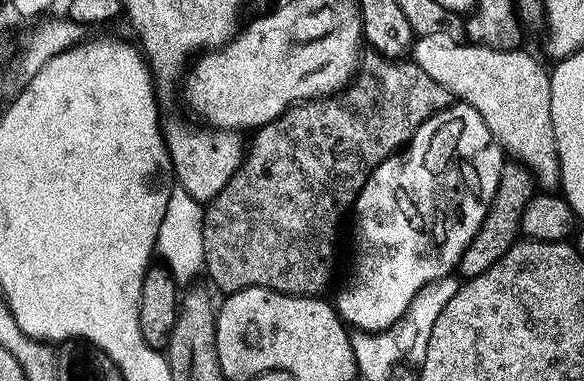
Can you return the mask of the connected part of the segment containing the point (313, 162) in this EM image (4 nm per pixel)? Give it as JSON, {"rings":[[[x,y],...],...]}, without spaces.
{"rings":[[[367,51],[362,54],[351,84],[340,89],[338,93],[293,104],[277,119],[273,119],[267,125],[260,125],[254,130],[255,138],[246,146],[238,171],[231,176],[229,183],[225,183],[225,187],[221,187],[221,191],[215,198],[206,202],[203,210],[205,273],[211,276],[211,281],[220,289],[220,294],[236,293],[249,287],[272,289],[290,297],[313,297],[322,294],[322,289],[330,283],[331,276],[335,273],[335,244],[339,241],[339,224],[342,223],[346,213],[348,216],[352,212],[355,200],[359,198],[359,192],[365,187],[371,173],[386,157],[396,156],[408,144],[409,135],[415,133],[417,127],[425,123],[425,119],[437,115],[442,109],[449,108],[452,103],[453,98],[449,90],[441,87],[437,79],[425,75],[425,71],[421,71],[421,67],[416,65],[414,60],[392,59],[374,51]]]}

